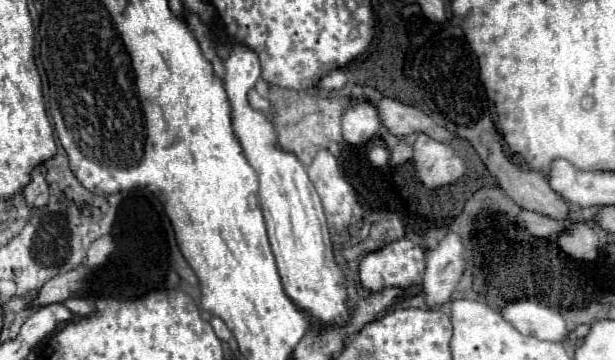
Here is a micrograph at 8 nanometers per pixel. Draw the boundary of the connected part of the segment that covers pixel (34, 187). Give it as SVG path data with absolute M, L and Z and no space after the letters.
M41 169L33 171L31 183L23 189L23 197L27 201L27 207L31 207L31 209L45 207L45 203L49 201L49 187L47 187L47 181L45 181Z

